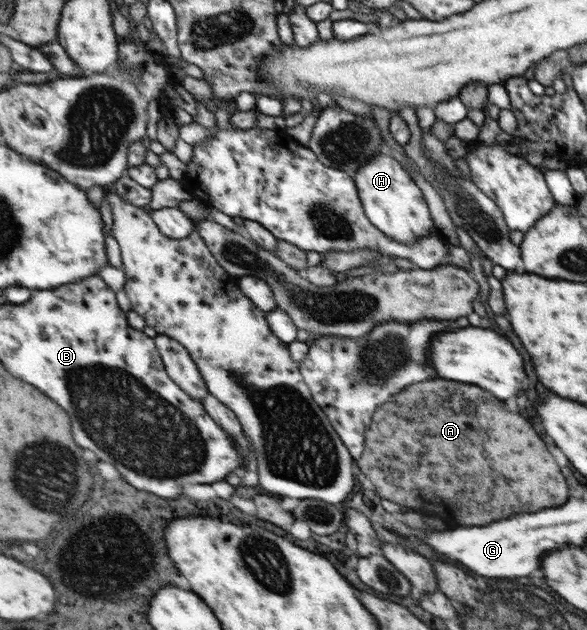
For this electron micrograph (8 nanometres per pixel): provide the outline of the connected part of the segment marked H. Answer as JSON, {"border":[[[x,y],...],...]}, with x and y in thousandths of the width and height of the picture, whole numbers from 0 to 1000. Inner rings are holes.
{"border":[[[641,244],[620,263],[606,270],[601,287],[606,290],[608,308],[624,344],[658,375],[685,384],[692,390],[705,389],[729,376],[729,365],[736,362],[736,349],[726,330],[726,321],[712,302],[712,295],[695,283],[695,276],[668,254],[664,248]]]}

